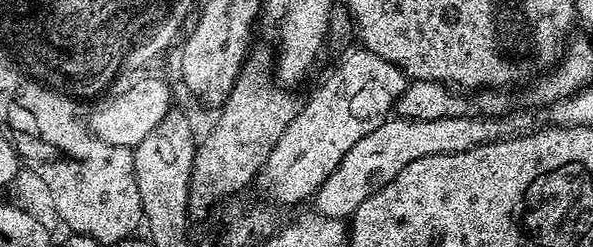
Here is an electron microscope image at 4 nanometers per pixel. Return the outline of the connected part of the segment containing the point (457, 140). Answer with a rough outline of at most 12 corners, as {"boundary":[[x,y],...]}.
{"boundary":[[528,118],[384,120],[319,186],[316,211],[352,217],[415,158],[524,133]]}

